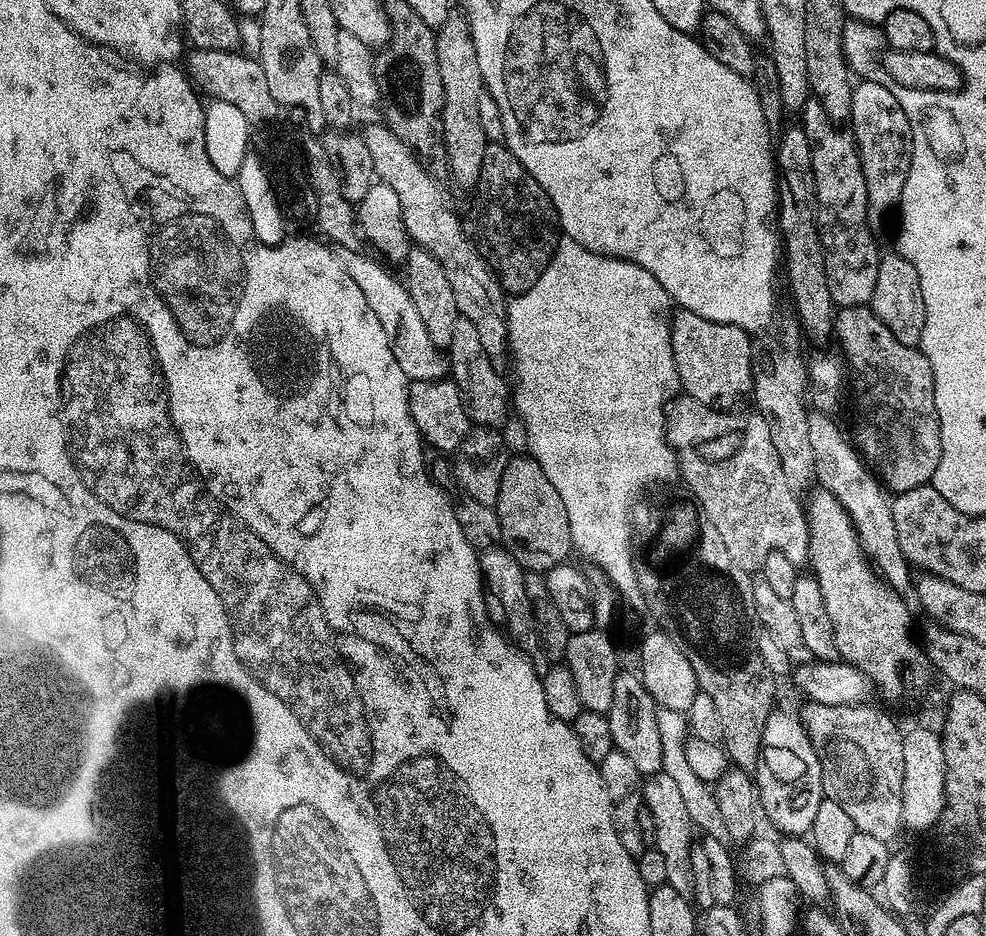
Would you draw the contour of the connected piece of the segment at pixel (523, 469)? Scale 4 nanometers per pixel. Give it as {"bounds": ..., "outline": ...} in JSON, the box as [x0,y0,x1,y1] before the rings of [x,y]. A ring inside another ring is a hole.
{"bounds":[494,455,574,574],"outline":[[[513,455],[504,471],[504,487],[500,490],[494,511],[500,523],[499,543],[532,574],[543,574],[554,566],[565,563],[574,549],[570,538],[570,521],[566,518],[566,506],[558,498],[558,490],[550,478],[542,474],[542,466],[531,455]]]}

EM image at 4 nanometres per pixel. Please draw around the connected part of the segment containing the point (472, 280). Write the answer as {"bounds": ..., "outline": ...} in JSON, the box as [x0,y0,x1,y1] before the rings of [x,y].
{"bounds":[362,124,506,313],"outline":[[[371,124],[364,128],[368,129],[363,129],[362,135],[370,150],[373,173],[381,183],[391,187],[409,239],[417,247],[426,249],[432,257],[438,258],[443,266],[453,291],[457,313],[464,308],[464,304],[488,304],[488,308],[492,308],[492,296],[496,296],[496,300],[506,300],[504,289],[485,258],[476,251],[461,217],[459,220],[441,193],[441,186],[421,171],[423,163],[416,153],[386,124]]]}

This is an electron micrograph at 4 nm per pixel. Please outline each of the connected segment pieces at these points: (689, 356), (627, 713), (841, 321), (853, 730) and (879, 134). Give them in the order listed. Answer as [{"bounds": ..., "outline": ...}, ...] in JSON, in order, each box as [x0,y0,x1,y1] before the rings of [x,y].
[{"bounds":[671,311,754,404],"outline":[[[677,311],[671,317],[672,326],[672,353],[674,362],[678,370],[678,378],[683,395],[690,400],[697,400],[699,404],[708,404],[708,384],[728,384],[731,380],[736,380],[740,376],[740,368],[751,369],[754,364],[754,355],[752,356],[753,337],[749,333],[742,331],[736,326],[729,324],[719,324],[710,322],[693,312]]]},{"bounds":[606,671,662,778],"outline":[[[617,671],[614,680],[614,702],[606,713],[610,722],[610,738],[615,751],[626,754],[626,759],[647,778],[662,769],[662,741],[658,735],[658,714],[654,698],[644,689],[635,671]]]},{"bounds":[832,304,940,493],"outline":[[[866,304],[836,308],[832,331],[840,339],[846,380],[850,388],[852,384],[856,417],[850,440],[856,451],[889,493],[929,483],[940,461],[940,423],[926,354],[919,347],[898,342]]]},{"bounds":[803,703,904,842],"outline":[[[867,703],[852,705],[815,705],[816,720],[812,716],[803,717],[804,729],[808,731],[810,742],[818,754],[818,762],[822,770],[826,770],[828,778],[822,784],[827,799],[838,802],[846,814],[850,814],[858,832],[865,832],[874,838],[882,838],[892,842],[902,832],[902,742],[904,732],[890,717]]]},{"bounds":[850,79,912,225],"outline":[[[861,79],[853,87],[850,131],[856,140],[862,174],[866,178],[868,219],[873,225],[882,223],[884,215],[899,205],[902,186],[906,186],[906,174],[912,161],[908,122],[909,117],[902,110],[899,95],[887,83]]]}]

